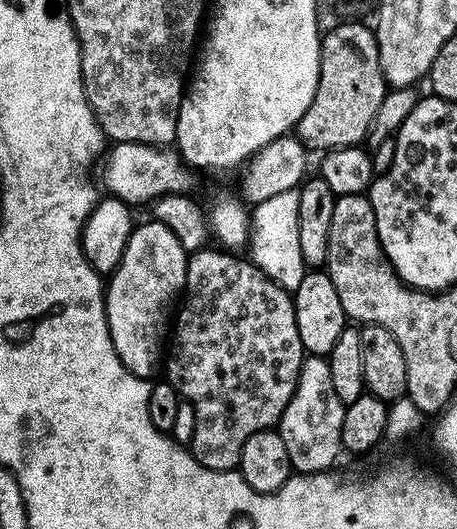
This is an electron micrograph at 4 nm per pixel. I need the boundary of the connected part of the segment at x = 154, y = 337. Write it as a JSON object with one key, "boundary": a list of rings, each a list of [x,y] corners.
{"boundary":[[[148,219],[144,225],[143,222],[136,224],[129,235],[125,255],[121,255],[121,263],[106,282],[109,335],[121,363],[133,375],[151,379],[156,376],[155,368],[158,365],[160,368],[165,342],[169,337],[169,322],[173,317],[170,305],[176,304],[187,283],[188,256],[169,227]]]}

